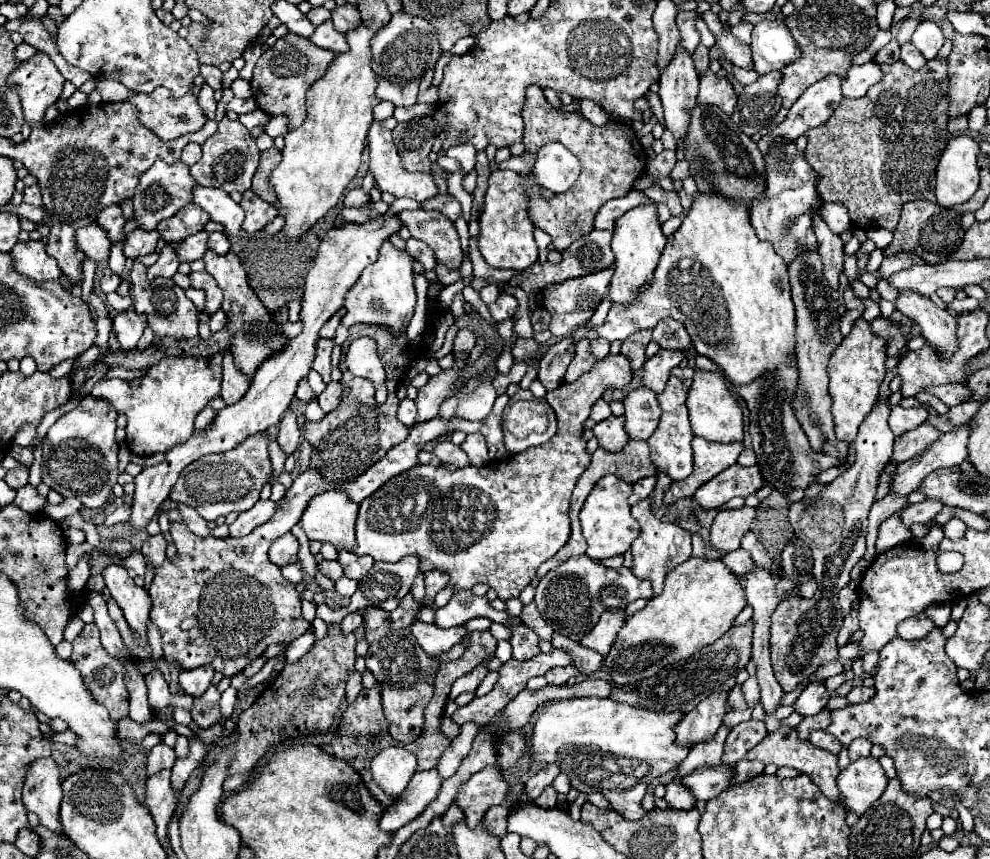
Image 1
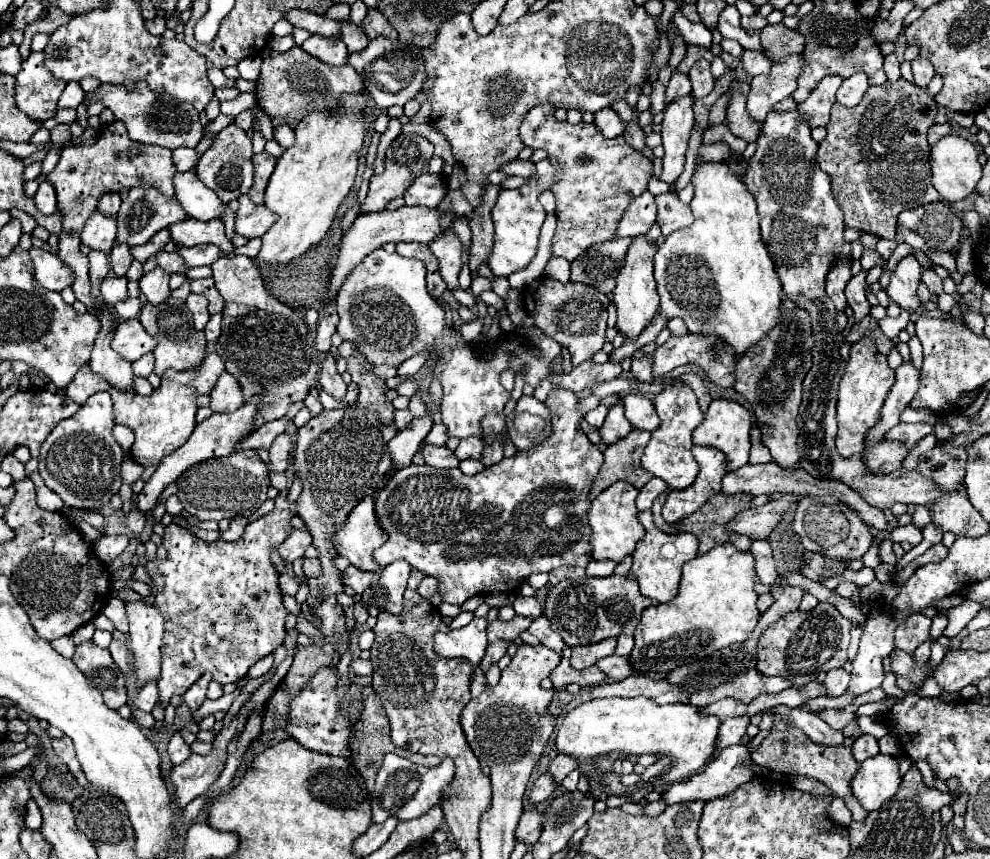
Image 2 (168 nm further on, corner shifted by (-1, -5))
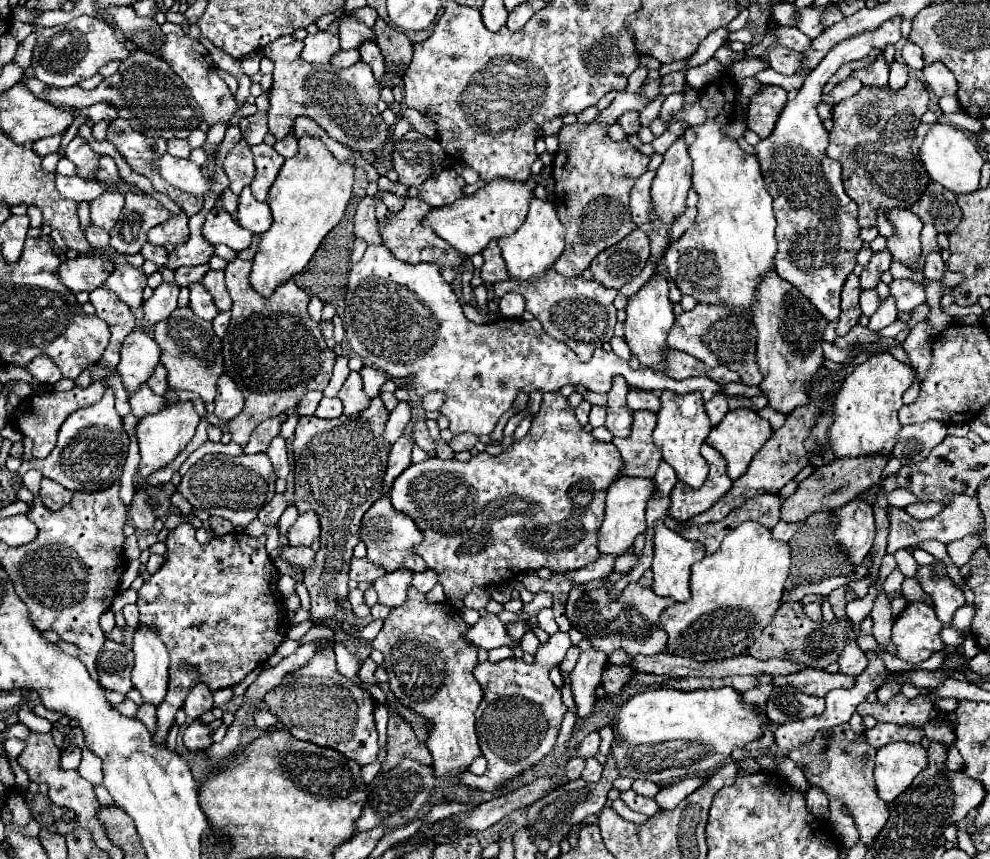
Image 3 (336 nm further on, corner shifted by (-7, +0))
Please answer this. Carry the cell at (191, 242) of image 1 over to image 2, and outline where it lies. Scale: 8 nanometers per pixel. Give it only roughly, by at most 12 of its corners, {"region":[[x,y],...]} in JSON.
{"region":[[161,250],[157,264],[169,274],[185,274],[183,256]]}

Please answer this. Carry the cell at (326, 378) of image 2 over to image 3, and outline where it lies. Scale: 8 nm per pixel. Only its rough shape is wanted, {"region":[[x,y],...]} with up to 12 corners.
{"region":[[349,373],[339,391],[345,415],[357,415],[371,399],[363,391],[363,379]]}

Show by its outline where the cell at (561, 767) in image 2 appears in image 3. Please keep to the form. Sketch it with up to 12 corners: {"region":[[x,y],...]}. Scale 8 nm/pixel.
{"region":[[589,733],[581,741],[579,757],[589,759],[599,751],[601,735]]}

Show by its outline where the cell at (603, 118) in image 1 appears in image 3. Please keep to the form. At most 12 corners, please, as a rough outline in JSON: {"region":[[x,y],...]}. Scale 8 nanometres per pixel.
{"region":[[627,111],[617,123],[627,135],[639,133],[637,111]]}

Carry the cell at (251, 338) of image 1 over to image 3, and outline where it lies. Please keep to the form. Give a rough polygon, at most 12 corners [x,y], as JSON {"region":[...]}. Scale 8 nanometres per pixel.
{"region":[[233,259],[225,373],[253,429],[323,391],[335,353],[293,281],[263,299]]}

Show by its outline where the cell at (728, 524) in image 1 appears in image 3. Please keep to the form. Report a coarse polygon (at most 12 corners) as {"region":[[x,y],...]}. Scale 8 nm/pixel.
{"region":[[887,457],[833,459],[781,505],[781,521],[833,511],[879,483]]}

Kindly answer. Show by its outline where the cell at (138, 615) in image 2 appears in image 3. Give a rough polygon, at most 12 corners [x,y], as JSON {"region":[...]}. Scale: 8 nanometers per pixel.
{"region":[[147,627],[133,639],[135,689],[159,705],[169,651]]}

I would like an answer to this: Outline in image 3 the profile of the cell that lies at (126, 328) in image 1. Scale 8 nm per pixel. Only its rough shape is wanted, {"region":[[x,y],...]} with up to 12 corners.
{"region":[[135,329],[121,347],[117,373],[135,393],[159,365],[159,345]]}

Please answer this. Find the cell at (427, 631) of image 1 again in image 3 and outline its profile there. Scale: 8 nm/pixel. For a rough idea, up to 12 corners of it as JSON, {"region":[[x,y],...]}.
{"region":[[485,613],[467,637],[481,649],[517,647],[497,615]]}

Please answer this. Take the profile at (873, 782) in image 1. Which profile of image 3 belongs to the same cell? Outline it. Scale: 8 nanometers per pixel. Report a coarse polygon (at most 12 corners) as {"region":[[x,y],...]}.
{"region":[[889,743],[875,759],[879,797],[891,803],[929,759],[921,743]]}

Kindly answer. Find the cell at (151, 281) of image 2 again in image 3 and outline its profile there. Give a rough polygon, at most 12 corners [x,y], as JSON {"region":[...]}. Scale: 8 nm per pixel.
{"region":[[161,283],[143,303],[149,325],[177,309],[179,285]]}

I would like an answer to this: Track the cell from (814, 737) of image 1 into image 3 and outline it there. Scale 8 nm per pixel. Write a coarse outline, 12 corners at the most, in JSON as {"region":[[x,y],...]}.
{"region":[[791,685],[775,687],[765,705],[779,725],[823,713],[825,699]]}

